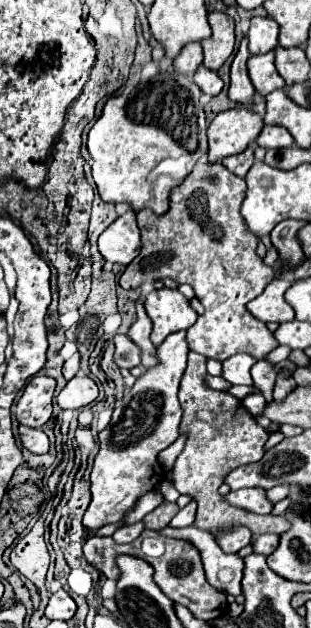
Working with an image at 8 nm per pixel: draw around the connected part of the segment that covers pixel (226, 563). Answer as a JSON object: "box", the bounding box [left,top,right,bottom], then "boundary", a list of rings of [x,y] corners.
{"box":[160,526,242,596],"boundary":[[[166,526],[160,530],[160,534],[166,538],[180,538],[180,540],[188,540],[190,544],[194,544],[202,554],[208,582],[220,592],[226,592],[232,596],[240,594],[242,558],[238,558],[236,554],[222,552],[212,534],[206,534],[198,530],[196,526],[186,526],[186,528]]]}

